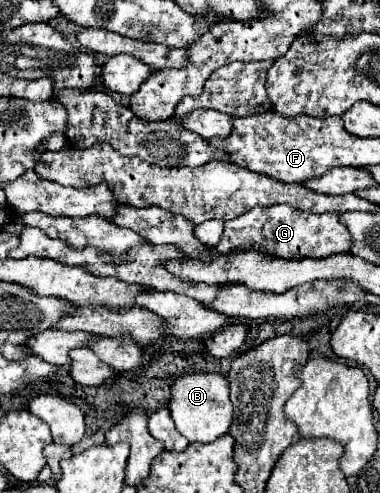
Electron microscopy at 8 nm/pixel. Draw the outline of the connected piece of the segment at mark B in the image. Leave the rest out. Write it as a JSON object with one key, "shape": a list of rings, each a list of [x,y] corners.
{"shape":[[[194,372],[194,374],[180,376],[174,382],[168,406],[170,406],[170,412],[176,422],[178,432],[184,434],[190,442],[208,444],[230,430],[232,402],[228,396],[228,380],[222,374]]]}

